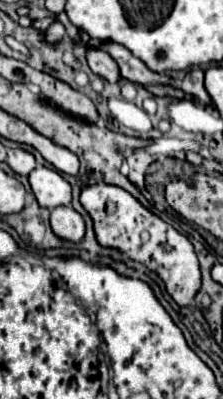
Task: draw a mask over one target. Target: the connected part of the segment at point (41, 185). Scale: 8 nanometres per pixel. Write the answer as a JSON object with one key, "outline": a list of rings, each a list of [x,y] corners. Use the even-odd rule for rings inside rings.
{"outline":[[[37,165],[29,173],[29,183],[41,207],[53,209],[71,203],[71,185],[55,169]]]}

